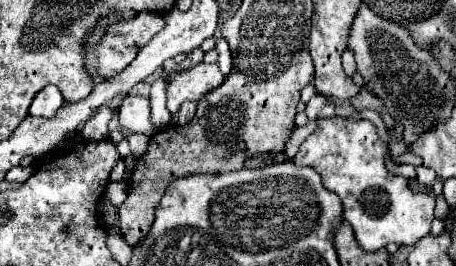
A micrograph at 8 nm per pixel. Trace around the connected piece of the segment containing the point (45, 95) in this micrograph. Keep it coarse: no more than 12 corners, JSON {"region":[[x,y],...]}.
{"region":[[45,86],[35,94],[29,114],[51,118],[61,106],[61,92]]}

